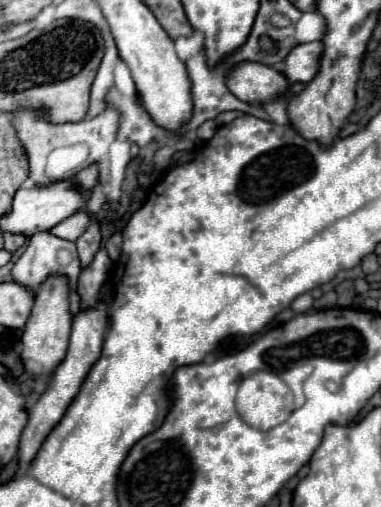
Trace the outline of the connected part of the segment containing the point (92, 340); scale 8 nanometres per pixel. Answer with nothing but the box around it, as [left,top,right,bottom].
[19,304,107,466]

